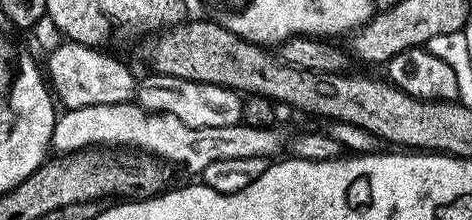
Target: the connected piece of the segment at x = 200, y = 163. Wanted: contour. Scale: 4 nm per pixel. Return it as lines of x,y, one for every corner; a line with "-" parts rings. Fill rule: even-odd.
125,101
124,103
108,103
107,105
93,105
92,107
80,107
79,109
66,109
65,112
55,120
54,130
52,131
52,139
50,140
51,146
59,154
71,155
79,151
89,150
91,147
102,147
98,145
131,145
132,148
138,149
134,151
141,151
143,154
149,155
151,157
156,157
161,159
163,162
171,163
170,161
175,161
178,165
183,165
186,169
191,169
194,175
201,175
204,171
204,167
210,166
211,163
217,163
219,159
252,159
253,157
265,157
267,159
273,158
275,155
273,153
278,153
281,149
284,149
284,141
282,145
282,137
274,129
261,129
258,125
247,125
247,123
241,123
239,125
228,126
228,127
188,127
187,123
182,123
180,119
176,118
174,115
166,113
151,113
147,112
141,108
137,103
131,103

